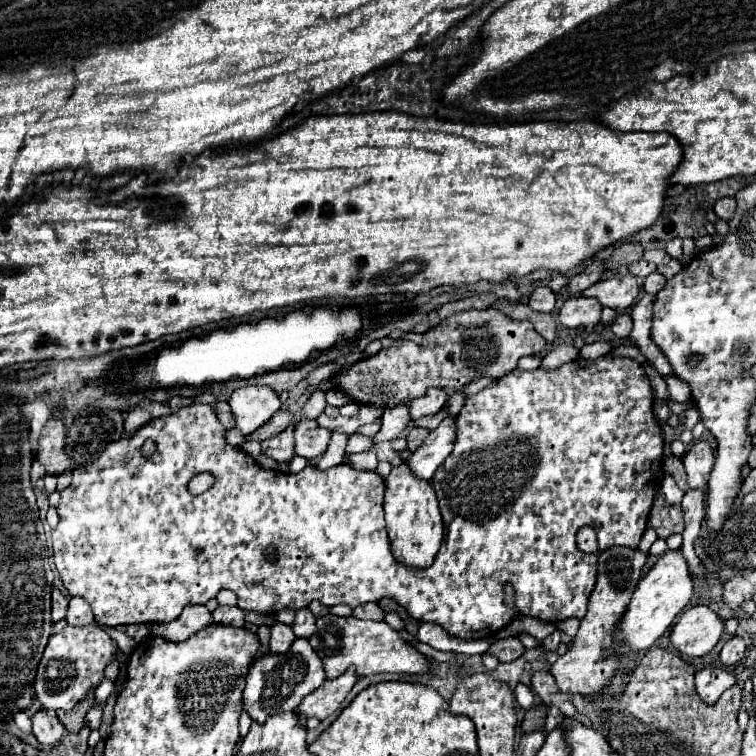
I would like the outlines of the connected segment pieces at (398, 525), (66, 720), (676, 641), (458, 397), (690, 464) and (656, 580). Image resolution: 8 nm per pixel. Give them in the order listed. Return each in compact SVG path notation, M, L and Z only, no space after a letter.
M406 463L394 467L386 479L384 513L386 513L386 529L388 529L394 559L400 565L406 565L412 569L430 567L444 539L444 523L442 523L438 499L430 481L416 479L410 473Z
M90 693L84 701L80 701L72 711L56 711L58 719L62 721L62 725L70 731L70 733L78 733L84 727L84 715L90 711L90 707L94 705L94 695Z
M706 605L684 611L670 633L676 651L688 657L708 655L724 633L724 621Z
M462 391L452 393L446 401L446 417L456 417L458 411L462 409L462 405L464 405L464 399L466 399L466 395Z
M694 441L688 453L682 457L682 463L688 473L688 485L692 489L706 487L714 465L714 451L706 441Z
M680 549L666 551L662 557L658 557L654 567L640 579L632 595L630 607L618 625L618 633L616 633L618 647L630 647L640 651L654 645L654 641L660 639L662 633L672 625L676 615L690 603L692 587L694 581Z

